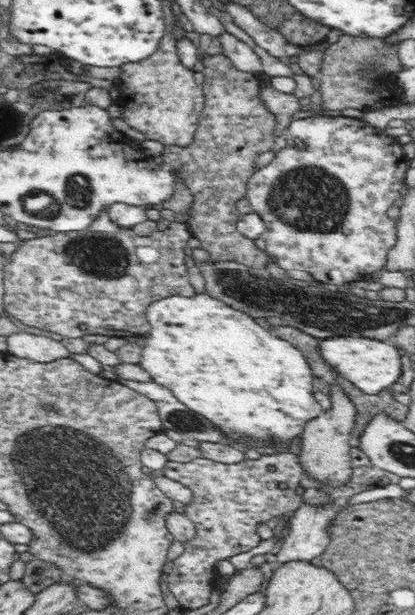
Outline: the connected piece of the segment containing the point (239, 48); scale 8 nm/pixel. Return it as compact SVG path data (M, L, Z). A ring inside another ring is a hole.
M228 32L220 34L218 38L220 39L223 54L238 71L252 73L256 76L263 73L260 58L248 44Z

